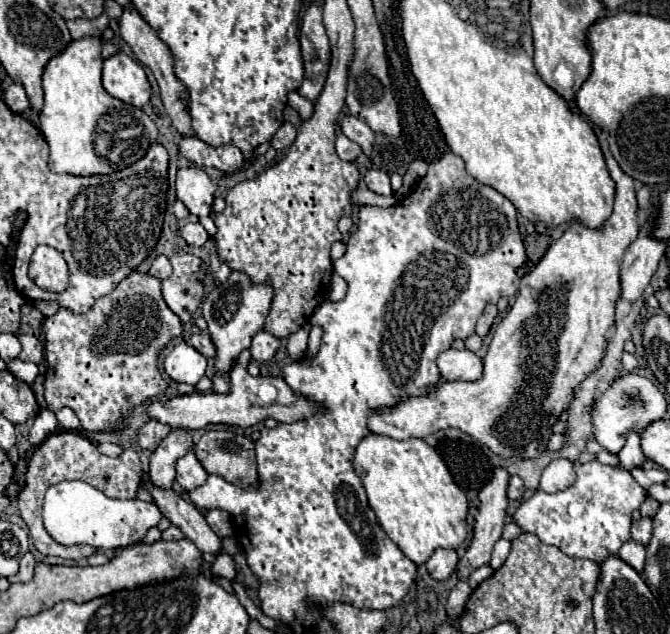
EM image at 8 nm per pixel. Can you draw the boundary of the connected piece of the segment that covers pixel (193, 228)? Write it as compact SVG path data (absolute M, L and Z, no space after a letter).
M187 222L179 232L189 246L203 246L209 240L209 234L199 222Z

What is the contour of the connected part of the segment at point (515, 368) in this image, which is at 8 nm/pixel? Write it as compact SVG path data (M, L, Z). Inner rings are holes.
M595 128L611 178L617 184L613 214L601 230L589 230L575 220L569 230L549 246L541 262L521 278L519 296L509 314L497 326L487 354L483 358L483 376L475 382L443 382L431 394L401 400L395 406L385 406L369 414L367 428L375 434L385 434L395 440L425 438L437 430L455 426L469 434L479 444L493 450L497 456L521 456L531 460L547 450L547 440L553 434L553 426L561 412L565 412L575 396L577 386L595 372L607 350L607 332L615 324L615 302L621 296L621 262L625 250L639 234L637 224L637 200L633 180L619 168L607 148L607 140L599 128Z

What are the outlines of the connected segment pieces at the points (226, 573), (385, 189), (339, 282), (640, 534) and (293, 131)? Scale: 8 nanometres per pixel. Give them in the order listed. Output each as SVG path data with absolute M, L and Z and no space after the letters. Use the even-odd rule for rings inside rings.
M219 554L219 556L217 556L217 562L213 562L213 566L211 566L211 574L223 576L223 578L227 578L227 580L233 580L233 578L235 578L233 558L231 558L229 554Z
M371 168L371 170L367 170L367 174L365 174L365 182L367 182L369 190L373 190L373 192L377 192L377 194L383 194L383 196L393 194L393 192L391 192L389 174L387 174L385 170L379 170L379 168Z
M333 274L333 278L331 278L329 298L331 298L331 300L343 300L345 292L347 292L347 282L345 282L339 274Z
M641 518L641 520L637 520L637 522L633 522L633 526L631 526L631 536L633 536L633 540L635 542L639 542L639 544L647 544L649 542L649 538L651 538L651 518Z
M283 124L283 126L277 130L277 134L273 136L271 146L273 146L273 148L289 148L289 146L293 144L295 136L297 136L297 126L295 126L295 124Z

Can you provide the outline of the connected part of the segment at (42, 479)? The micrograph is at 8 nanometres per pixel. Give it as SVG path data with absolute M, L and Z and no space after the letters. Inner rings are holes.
M59 432L51 434L43 444L37 446L37 452L29 460L27 474L25 474L25 488L17 496L17 508L21 512L21 518L25 520L29 534L33 536L35 548L43 556L61 556L61 558L71 558L71 560L85 560L93 554L97 554L97 548L91 546L71 546L63 548L61 544L55 544L47 530L43 528L41 522L41 506L43 506L43 496L49 486L61 482L61 480L83 480L95 486L101 492L107 492L107 498L121 498L121 500L131 500L137 496L139 484L141 484L141 460L135 450L123 450L119 456L105 456L97 450L93 442L83 438L77 432Z

